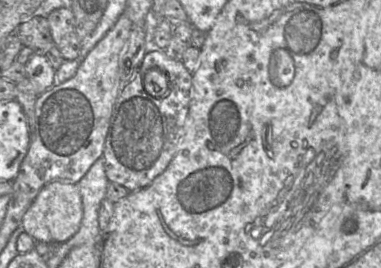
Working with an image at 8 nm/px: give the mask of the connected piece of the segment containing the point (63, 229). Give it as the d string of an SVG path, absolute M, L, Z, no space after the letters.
M51 182L40 190L25 212L20 227L36 242L63 243L78 232L82 218L82 198L77 185Z

